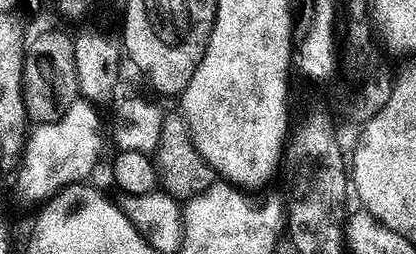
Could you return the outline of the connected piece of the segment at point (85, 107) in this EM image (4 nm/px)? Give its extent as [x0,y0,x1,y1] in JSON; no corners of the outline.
[17,99,107,202]

